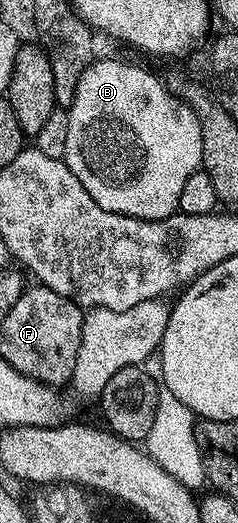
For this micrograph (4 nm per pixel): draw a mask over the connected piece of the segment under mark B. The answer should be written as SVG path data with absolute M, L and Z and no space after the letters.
M95 58L94 62L88 65L88 69L84 69L84 77L80 77L80 85L76 85L76 97L68 110L70 112L68 145L64 161L68 165L68 169L72 169L76 181L80 181L80 185L84 185L88 197L92 197L92 201L96 201L96 205L100 205L100 209L108 209L112 213L120 213L137 219L166 219L178 211L178 202L180 193L184 193L184 184L188 182L188 177L192 177L192 173L199 170L202 165L202 134L200 133L200 121L194 110L188 104L181 103L168 90L165 82L159 76L157 79L148 68L137 67L134 63L125 63L122 59Z

